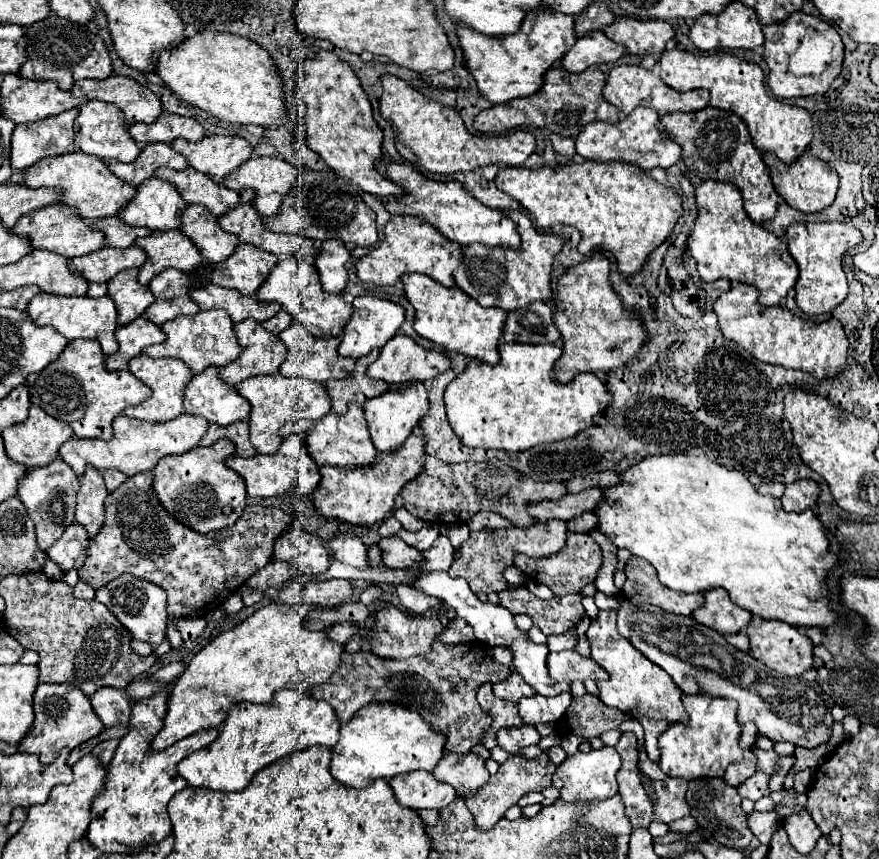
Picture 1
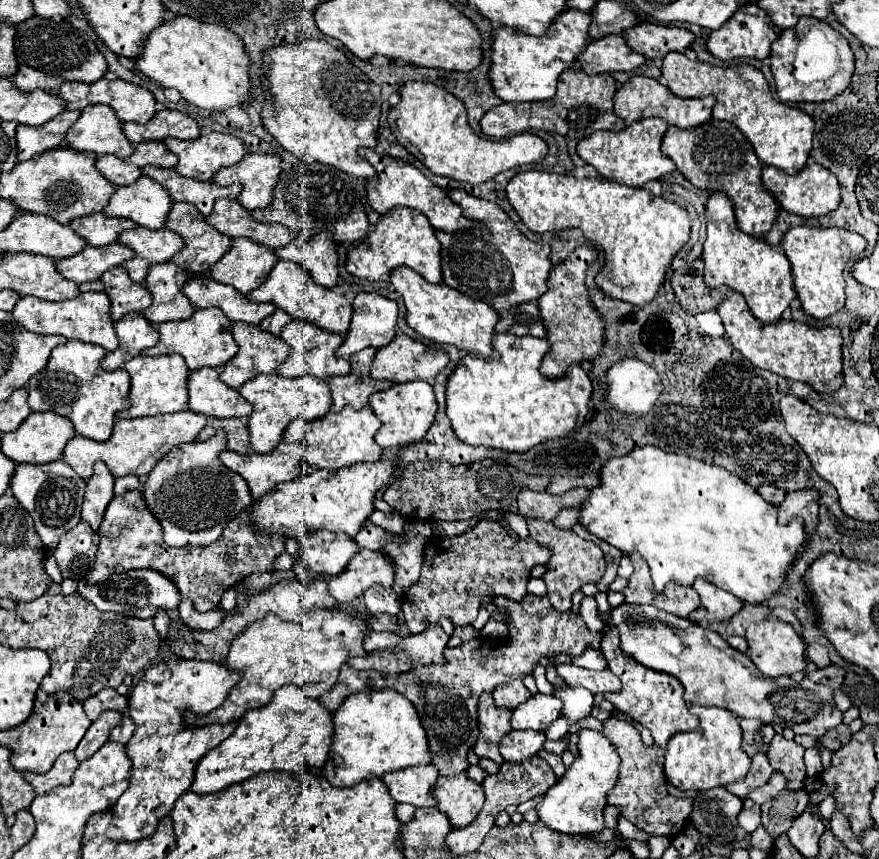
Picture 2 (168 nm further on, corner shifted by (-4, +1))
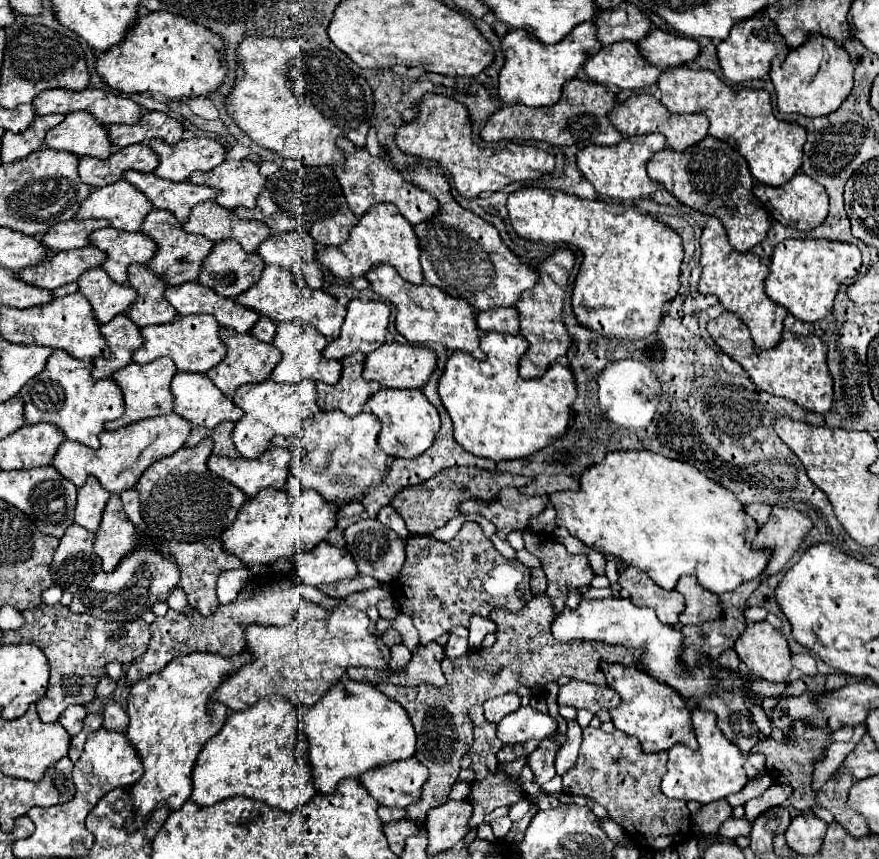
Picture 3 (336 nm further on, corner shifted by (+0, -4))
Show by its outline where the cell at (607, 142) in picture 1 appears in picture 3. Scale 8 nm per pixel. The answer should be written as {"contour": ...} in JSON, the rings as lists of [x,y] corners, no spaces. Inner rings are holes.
{"contour":[[[652,132],[652,134],[644,134],[644,136],[624,138],[616,146],[596,146],[596,144],[586,146],[586,148],[578,150],[576,160],[578,160],[580,172],[584,174],[586,180],[592,182],[598,196],[614,198],[614,200],[636,200],[636,198],[650,196],[662,188],[662,184],[658,184],[658,180],[652,180],[648,176],[646,164],[652,158],[652,154],[656,154],[664,146],[666,146],[666,138],[662,138],[662,134]]]}

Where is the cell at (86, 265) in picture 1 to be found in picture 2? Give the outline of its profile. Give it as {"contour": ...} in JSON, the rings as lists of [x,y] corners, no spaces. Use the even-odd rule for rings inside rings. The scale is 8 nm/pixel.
{"contour":[[[112,243],[106,247],[86,245],[84,253],[76,253],[72,257],[56,261],[56,271],[74,283],[86,283],[86,281],[100,279],[100,275],[106,269],[122,265],[132,257],[134,253],[120,243]]]}

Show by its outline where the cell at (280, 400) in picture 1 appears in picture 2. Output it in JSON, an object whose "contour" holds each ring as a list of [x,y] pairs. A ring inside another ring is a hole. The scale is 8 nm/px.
{"contour":[[[278,373],[258,375],[238,387],[238,393],[254,407],[252,415],[248,417],[248,433],[250,447],[256,453],[270,453],[282,441],[282,433],[290,421],[298,417],[302,417],[304,421],[314,421],[318,417],[324,417],[332,407],[328,383],[314,375],[302,375],[296,379],[286,379]]]}

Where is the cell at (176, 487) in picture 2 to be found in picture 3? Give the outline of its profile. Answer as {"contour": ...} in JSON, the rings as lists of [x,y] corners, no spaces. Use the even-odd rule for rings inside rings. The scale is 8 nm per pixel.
{"contour":[[[204,438],[194,448],[180,448],[172,456],[154,462],[138,480],[136,490],[140,494],[140,512],[150,532],[166,540],[196,542],[220,536],[238,516],[246,504],[246,496],[240,488],[216,476],[208,468],[214,442]]]}

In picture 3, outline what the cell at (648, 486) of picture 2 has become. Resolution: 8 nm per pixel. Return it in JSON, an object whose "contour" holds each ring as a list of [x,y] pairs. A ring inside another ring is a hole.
{"contour":[[[650,450],[608,452],[600,464],[590,466],[580,476],[578,492],[556,492],[550,496],[550,502],[556,508],[558,526],[564,526],[570,534],[598,552],[620,556],[624,562],[644,570],[658,586],[668,590],[674,588],[682,576],[694,574],[702,588],[720,596],[758,578],[772,556],[770,550],[752,548],[758,524],[748,516],[746,506],[740,504],[730,490],[704,476],[688,462],[670,460]]]}

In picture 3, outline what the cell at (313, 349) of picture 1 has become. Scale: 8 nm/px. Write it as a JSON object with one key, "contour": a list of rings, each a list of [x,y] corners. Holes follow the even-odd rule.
{"contour":[[[280,322],[276,336],[274,336],[274,346],[282,352],[282,360],[276,364],[270,378],[274,382],[284,382],[284,384],[296,384],[304,378],[314,380],[314,382],[326,382],[326,384],[338,382],[342,366],[340,366],[340,362],[326,360],[322,356],[322,350],[326,348],[326,344],[328,344],[328,338],[324,334],[320,334],[318,330],[314,330],[314,326],[310,326],[310,324]]]}

